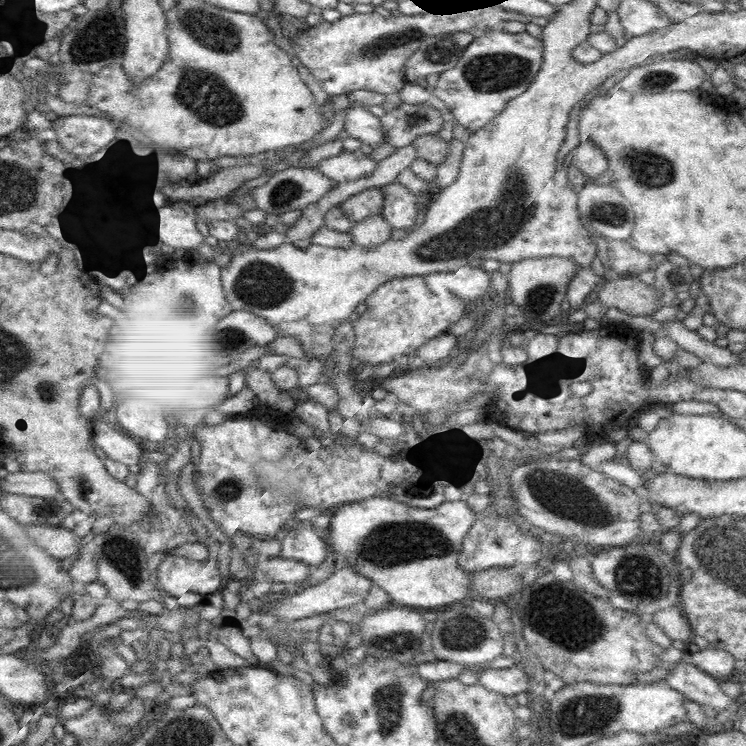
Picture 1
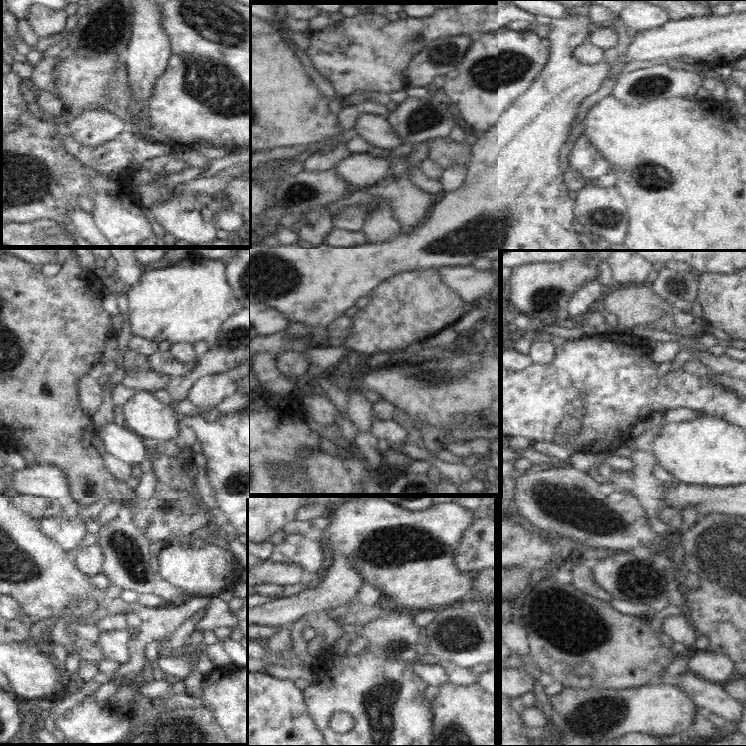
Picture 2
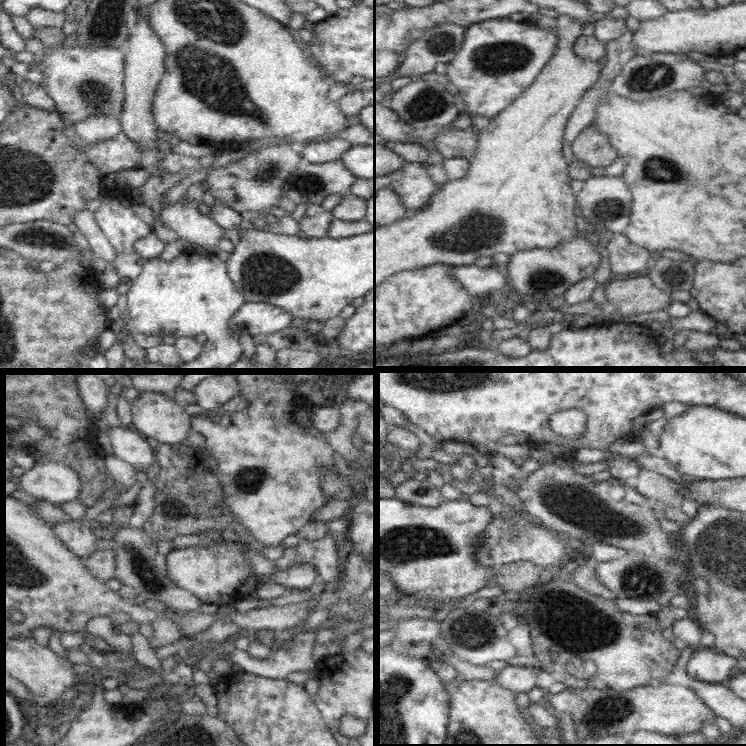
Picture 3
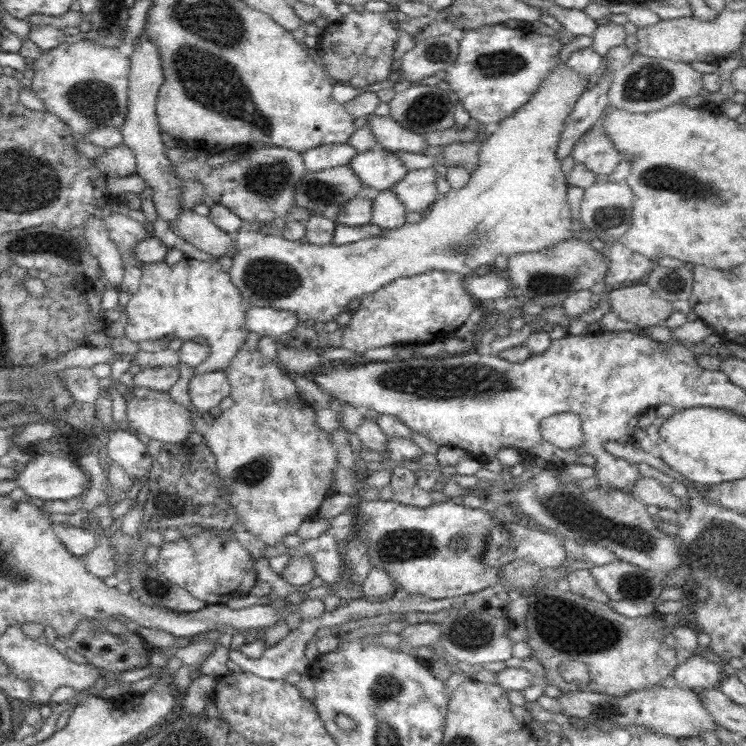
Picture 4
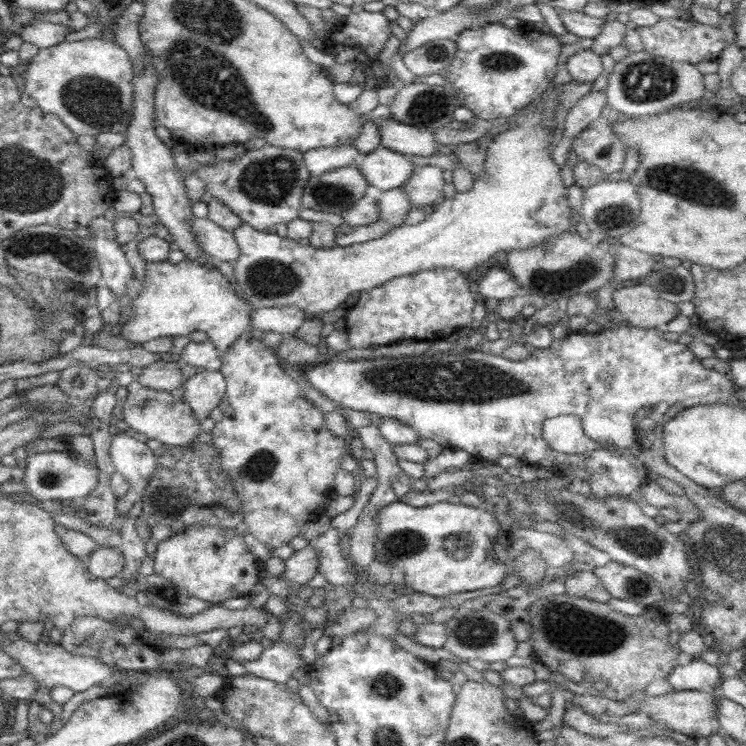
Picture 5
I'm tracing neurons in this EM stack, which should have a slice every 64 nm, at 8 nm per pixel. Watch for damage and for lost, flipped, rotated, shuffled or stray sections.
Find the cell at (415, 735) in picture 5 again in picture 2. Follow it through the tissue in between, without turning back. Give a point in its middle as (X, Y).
(393, 727)

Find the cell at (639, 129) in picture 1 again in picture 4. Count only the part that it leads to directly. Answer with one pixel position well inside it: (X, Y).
(695, 180)

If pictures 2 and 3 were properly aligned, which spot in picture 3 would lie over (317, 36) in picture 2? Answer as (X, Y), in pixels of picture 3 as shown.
(314, 26)

